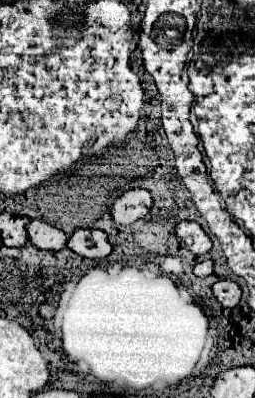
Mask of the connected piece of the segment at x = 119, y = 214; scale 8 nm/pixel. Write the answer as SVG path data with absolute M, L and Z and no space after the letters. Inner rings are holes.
M132 188L116 198L110 214L112 214L112 220L116 224L128 226L128 224L144 218L150 208L152 208L150 192L144 188Z

